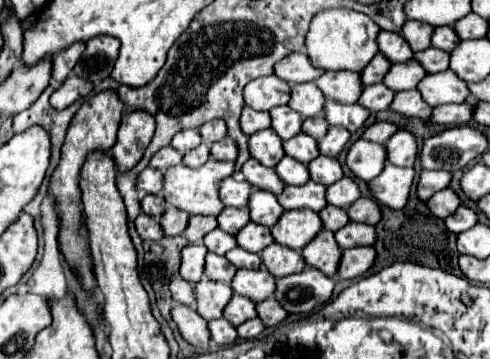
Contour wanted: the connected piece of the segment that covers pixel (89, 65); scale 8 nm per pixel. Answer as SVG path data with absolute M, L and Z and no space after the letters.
M95 36L91 40L87 40L85 52L79 60L79 64L75 64L73 72L79 78L85 78L93 84L99 84L101 80L105 80L117 60L119 54L119 40L111 38L111 36Z

